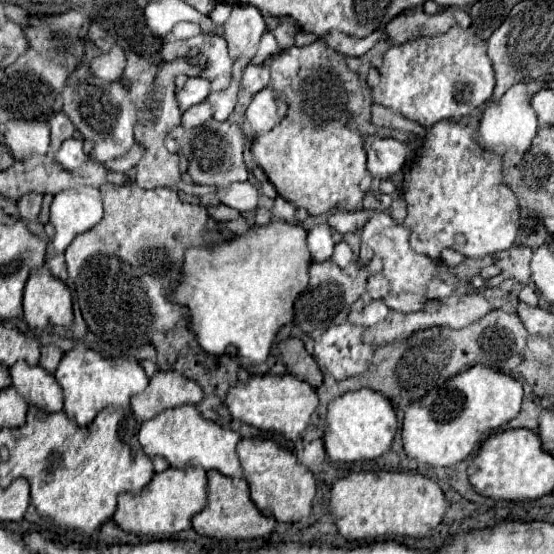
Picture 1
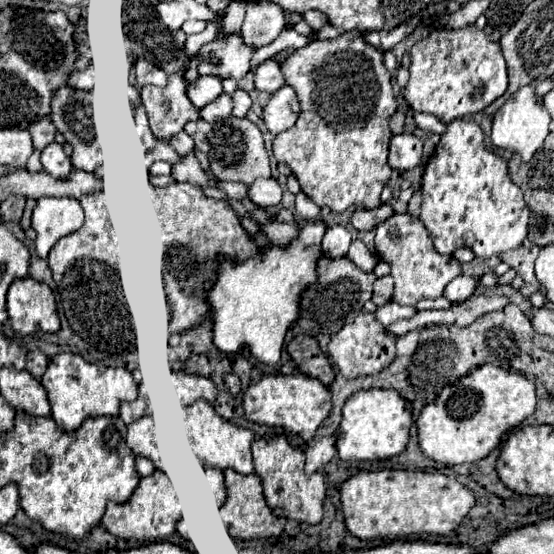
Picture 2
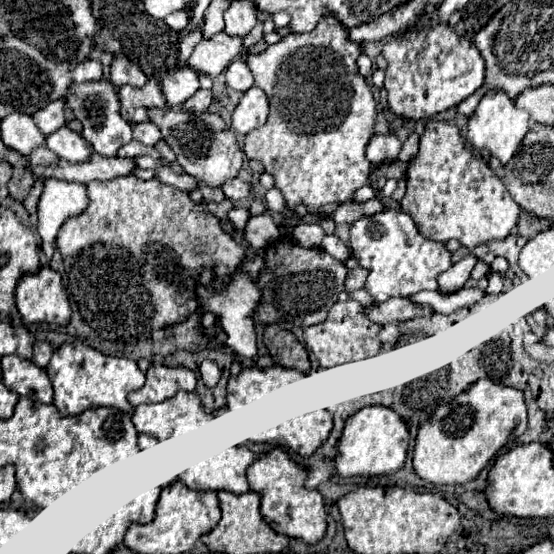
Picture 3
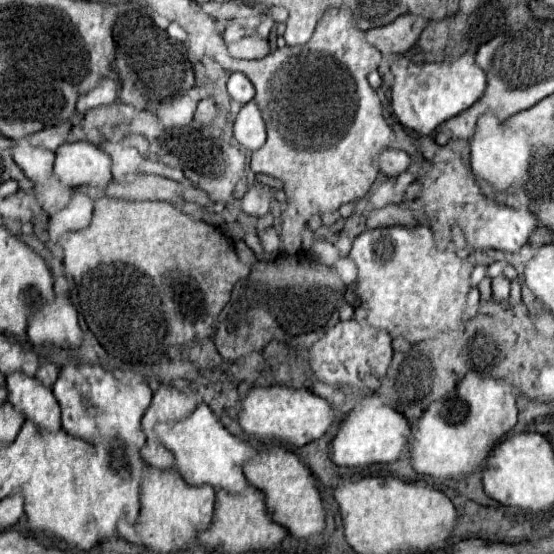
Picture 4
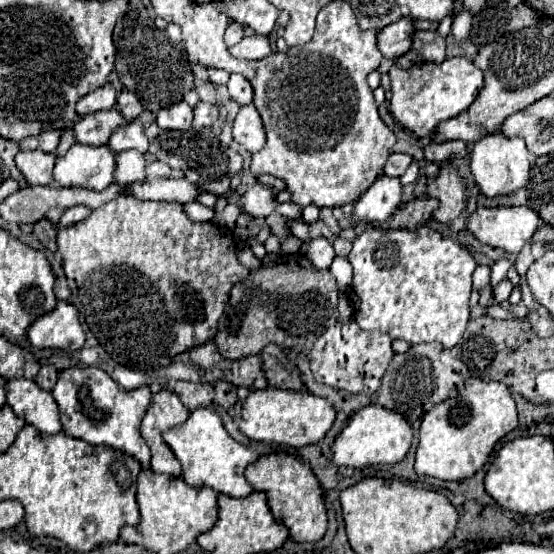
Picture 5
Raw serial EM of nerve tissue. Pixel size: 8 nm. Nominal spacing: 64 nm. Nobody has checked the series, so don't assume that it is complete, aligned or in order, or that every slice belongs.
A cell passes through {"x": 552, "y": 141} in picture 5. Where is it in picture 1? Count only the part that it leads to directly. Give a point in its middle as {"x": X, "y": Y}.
{"x": 552, "y": 106}

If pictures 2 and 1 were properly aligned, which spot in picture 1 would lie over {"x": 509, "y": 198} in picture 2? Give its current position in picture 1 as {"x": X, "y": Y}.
{"x": 500, "y": 200}

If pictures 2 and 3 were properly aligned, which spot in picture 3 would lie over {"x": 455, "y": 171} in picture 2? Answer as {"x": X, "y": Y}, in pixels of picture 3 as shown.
{"x": 437, "y": 164}

